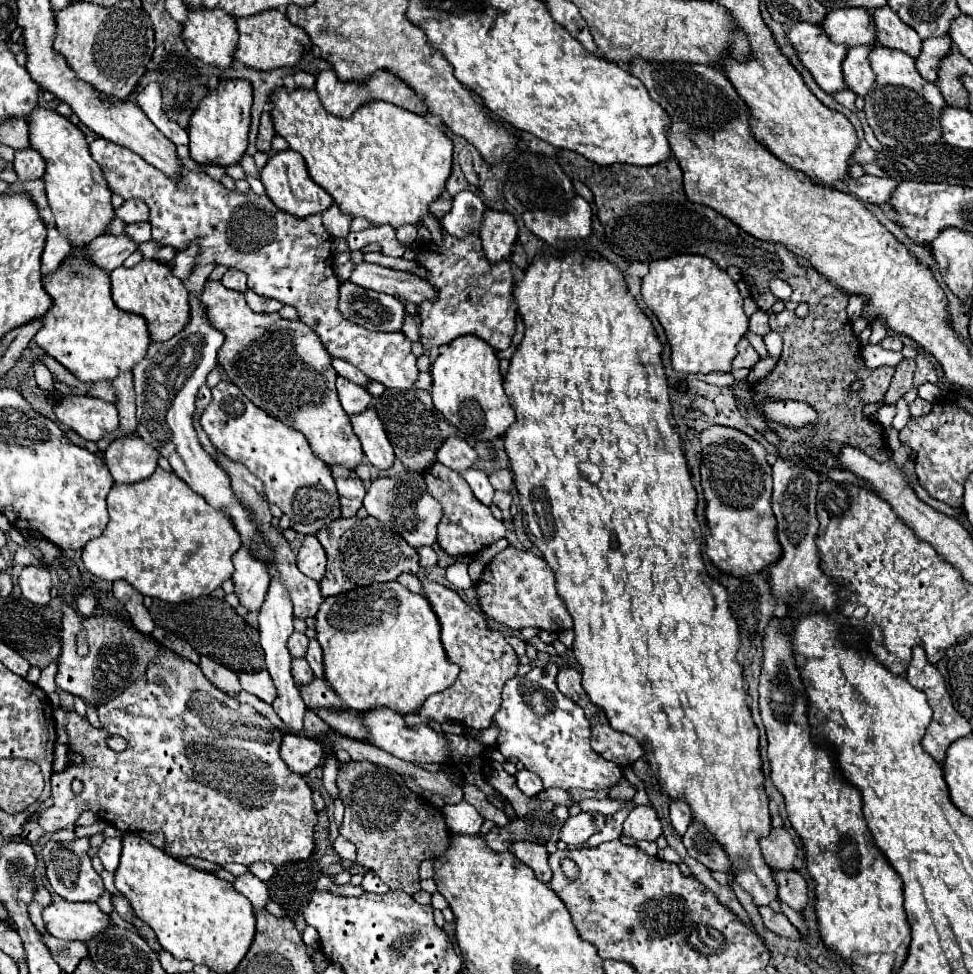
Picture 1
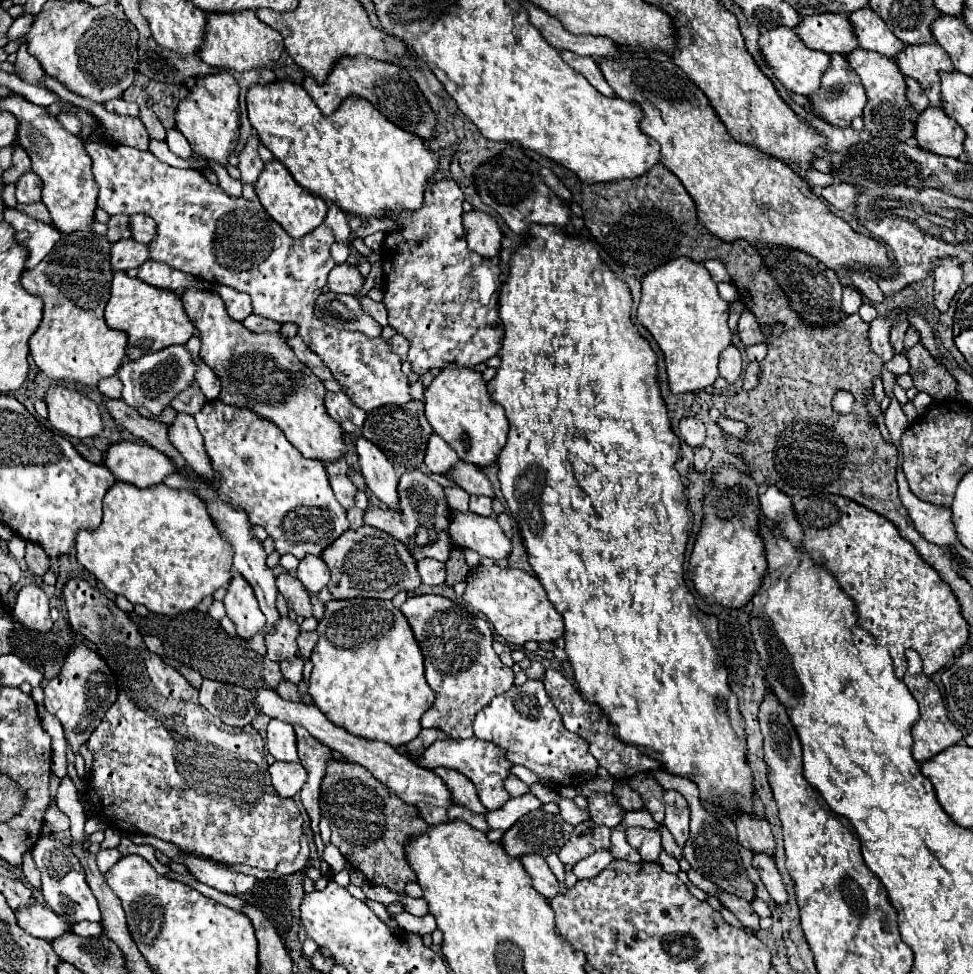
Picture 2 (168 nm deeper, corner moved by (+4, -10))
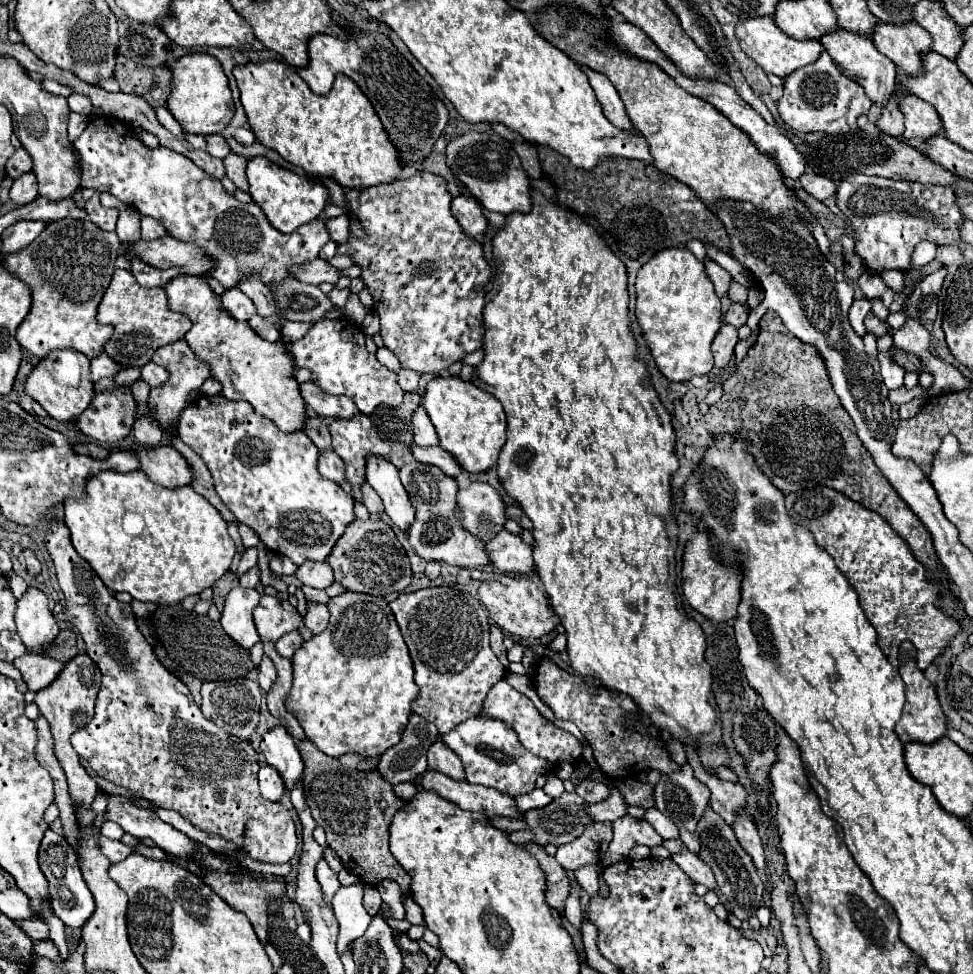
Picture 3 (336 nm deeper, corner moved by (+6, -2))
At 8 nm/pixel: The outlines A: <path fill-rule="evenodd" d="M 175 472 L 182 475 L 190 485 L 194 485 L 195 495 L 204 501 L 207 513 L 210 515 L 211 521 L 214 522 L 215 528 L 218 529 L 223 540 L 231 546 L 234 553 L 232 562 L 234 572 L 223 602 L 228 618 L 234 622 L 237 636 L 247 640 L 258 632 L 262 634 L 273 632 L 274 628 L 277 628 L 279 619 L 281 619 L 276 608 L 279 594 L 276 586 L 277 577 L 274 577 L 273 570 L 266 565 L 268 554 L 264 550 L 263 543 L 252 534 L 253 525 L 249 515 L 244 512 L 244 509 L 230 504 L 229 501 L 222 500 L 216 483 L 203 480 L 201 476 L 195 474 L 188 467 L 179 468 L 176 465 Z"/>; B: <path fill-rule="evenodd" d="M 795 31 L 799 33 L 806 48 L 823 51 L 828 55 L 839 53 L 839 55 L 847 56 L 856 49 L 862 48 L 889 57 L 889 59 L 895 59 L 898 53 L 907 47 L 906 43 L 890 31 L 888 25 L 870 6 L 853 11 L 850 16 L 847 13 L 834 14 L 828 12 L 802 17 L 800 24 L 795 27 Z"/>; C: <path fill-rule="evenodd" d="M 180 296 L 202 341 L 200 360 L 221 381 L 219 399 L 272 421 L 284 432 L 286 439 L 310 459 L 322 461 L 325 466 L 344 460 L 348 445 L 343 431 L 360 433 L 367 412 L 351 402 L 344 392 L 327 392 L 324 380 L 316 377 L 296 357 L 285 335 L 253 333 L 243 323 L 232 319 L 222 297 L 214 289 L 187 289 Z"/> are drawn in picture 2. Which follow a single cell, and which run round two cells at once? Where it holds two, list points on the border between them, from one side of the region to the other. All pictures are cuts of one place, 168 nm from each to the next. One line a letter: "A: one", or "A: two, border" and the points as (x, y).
A: two, border (234, 571), (249, 584), (264, 615), (265, 620), (260, 629), (261, 631)
B: two, border (849, 16), (853, 34), (860, 47)
C: two, border (327, 392), (324, 398), (327, 413), (343, 430)

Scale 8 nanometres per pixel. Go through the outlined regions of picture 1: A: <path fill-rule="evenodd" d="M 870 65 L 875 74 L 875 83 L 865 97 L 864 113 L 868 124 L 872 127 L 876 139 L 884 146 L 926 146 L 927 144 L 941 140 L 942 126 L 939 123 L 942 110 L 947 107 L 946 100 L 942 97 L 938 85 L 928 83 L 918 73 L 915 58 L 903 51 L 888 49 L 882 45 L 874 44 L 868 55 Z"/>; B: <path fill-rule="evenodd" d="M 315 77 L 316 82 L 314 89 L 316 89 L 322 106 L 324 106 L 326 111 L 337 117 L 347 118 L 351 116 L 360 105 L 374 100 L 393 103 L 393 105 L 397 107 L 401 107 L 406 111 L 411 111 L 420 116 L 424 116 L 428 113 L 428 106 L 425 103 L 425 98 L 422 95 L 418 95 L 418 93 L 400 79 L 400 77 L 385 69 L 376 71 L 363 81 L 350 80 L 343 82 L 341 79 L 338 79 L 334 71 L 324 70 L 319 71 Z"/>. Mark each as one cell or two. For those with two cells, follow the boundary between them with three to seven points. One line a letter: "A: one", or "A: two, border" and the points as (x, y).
A: one
B: one

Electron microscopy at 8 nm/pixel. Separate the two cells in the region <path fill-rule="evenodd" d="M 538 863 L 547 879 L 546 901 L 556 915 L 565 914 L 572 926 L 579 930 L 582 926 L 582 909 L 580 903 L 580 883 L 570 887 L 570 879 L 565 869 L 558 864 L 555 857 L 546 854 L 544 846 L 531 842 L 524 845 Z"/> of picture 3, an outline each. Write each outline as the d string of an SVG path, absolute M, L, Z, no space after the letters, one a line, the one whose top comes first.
M531 842L524 845L538 863L547 879L546 901L549 907L553 908L556 915L565 914L565 901L570 894L570 879L566 875L565 869L558 864L555 857L546 854L544 846Z
M576 882L576 885L571 888L570 894L567 897L567 901L565 901L565 917L577 930L579 930L582 926L580 889L580 883Z

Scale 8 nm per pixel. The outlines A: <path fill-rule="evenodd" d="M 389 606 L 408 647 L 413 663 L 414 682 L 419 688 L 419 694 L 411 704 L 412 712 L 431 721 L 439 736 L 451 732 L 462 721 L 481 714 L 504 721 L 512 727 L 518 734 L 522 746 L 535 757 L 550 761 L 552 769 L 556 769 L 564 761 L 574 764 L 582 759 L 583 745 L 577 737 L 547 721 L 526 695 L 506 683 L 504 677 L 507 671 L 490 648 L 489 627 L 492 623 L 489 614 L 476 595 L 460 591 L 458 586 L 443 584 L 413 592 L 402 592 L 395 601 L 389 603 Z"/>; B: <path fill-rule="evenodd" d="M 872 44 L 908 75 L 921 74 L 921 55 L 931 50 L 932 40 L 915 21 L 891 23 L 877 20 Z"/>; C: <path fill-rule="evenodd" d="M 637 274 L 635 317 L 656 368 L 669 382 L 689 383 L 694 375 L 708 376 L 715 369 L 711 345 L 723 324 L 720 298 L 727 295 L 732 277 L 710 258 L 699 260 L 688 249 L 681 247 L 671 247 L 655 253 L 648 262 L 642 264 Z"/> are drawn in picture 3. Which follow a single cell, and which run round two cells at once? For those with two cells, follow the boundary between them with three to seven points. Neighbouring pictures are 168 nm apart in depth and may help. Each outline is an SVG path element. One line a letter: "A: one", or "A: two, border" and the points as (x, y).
A: two, border (503, 678), (487, 692), (482, 704), (481, 713)
B: one
C: two, border (703, 260), (703, 271), (719, 298)

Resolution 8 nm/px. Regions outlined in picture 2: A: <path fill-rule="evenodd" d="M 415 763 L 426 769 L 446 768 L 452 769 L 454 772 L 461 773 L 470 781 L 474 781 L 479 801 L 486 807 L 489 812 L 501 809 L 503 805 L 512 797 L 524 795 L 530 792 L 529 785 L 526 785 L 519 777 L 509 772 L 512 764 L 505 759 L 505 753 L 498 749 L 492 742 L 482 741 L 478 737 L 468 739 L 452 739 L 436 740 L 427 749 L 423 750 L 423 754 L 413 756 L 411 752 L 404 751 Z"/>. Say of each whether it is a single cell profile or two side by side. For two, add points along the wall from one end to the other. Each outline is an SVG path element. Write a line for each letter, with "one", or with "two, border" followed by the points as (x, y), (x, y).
A: two, border (510, 773), (502, 781), (503, 788), (510, 797)

